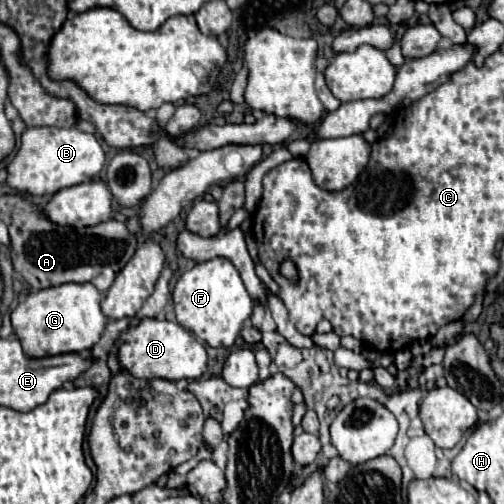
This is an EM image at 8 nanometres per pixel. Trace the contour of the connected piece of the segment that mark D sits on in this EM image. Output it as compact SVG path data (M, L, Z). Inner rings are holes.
M143 318L137 326L127 328L117 338L117 358L123 370L135 378L165 378L165 380L197 380L207 370L207 352L193 332L165 318Z

